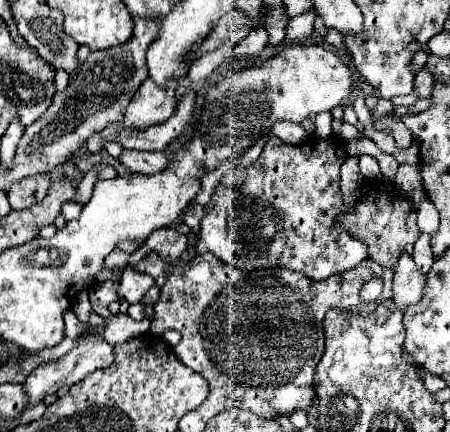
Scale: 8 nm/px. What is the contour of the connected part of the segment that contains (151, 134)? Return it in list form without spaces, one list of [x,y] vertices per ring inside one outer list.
[[[188,89],[182,99],[178,101],[176,113],[160,123],[160,125],[150,125],[148,129],[126,129],[124,133],[116,133],[112,141],[118,141],[124,149],[138,149],[138,151],[164,151],[164,147],[176,139],[182,129],[186,127],[190,119],[190,109],[194,107],[194,97],[196,91]]]

